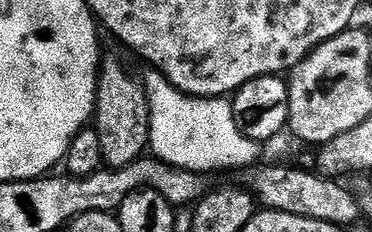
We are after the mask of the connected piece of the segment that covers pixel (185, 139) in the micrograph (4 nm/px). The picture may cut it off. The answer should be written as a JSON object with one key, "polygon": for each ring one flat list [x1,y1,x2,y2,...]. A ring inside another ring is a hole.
{"polygon":[[158,70,144,75,150,106,150,151,166,164,200,174,215,170,242,170,260,161,260,143,245,137,237,126,232,103,224,97,196,97,180,91]]}

